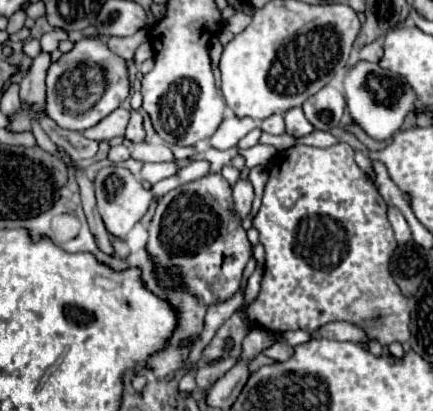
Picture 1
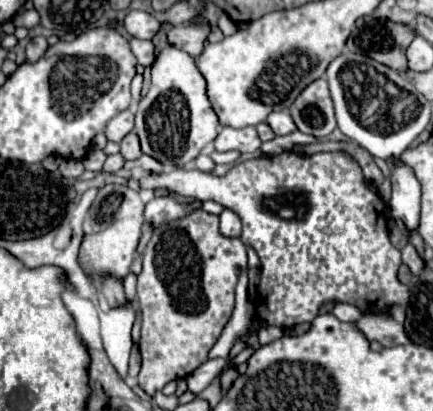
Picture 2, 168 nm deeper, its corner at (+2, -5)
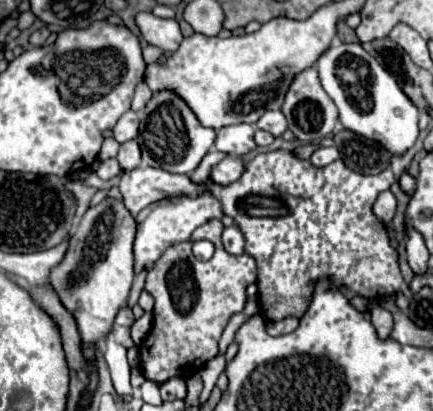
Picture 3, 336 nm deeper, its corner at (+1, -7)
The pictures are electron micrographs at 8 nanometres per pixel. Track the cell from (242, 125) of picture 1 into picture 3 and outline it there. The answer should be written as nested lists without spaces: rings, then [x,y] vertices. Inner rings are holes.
[[[235,124],[217,130],[217,140],[215,148],[225,154],[237,154],[243,156],[251,150],[255,150],[255,140],[253,140],[255,128],[251,124]]]

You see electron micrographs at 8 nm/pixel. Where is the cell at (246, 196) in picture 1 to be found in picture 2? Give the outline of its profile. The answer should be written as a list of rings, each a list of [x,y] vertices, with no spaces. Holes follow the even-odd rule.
[[[222,210],[220,214],[220,232],[224,236],[240,236],[242,232],[242,222],[238,218],[238,214],[234,214],[232,210]]]

